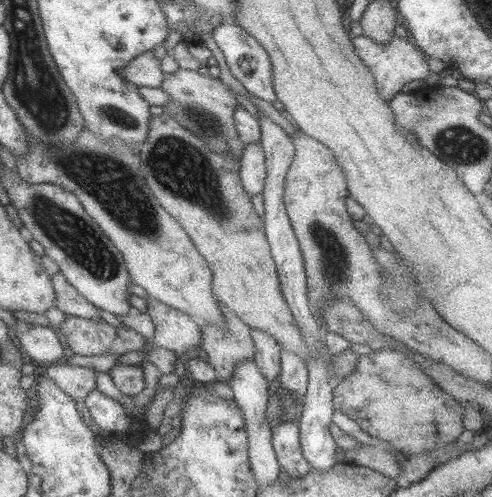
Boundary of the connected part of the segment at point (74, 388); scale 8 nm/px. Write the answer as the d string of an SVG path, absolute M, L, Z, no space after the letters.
M45 364L46 372L52 380L76 402L85 400L89 392L96 389L96 373L94 369L78 365Z

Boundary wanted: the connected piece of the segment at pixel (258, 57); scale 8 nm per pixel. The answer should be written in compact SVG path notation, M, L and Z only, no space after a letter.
M223 22L215 28L212 37L222 52L223 66L228 67L250 94L271 103L277 100L272 80L272 61L264 47L249 32L236 23Z

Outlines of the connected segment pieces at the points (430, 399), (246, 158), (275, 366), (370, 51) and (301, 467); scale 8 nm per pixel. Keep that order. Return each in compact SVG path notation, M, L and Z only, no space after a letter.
M401 351L362 355L352 373L334 384L335 411L342 411L370 436L388 442L398 453L443 449L465 431L465 407L446 394L412 358Z
M261 144L245 146L241 158L240 180L250 196L262 194L267 178L265 153Z
M251 328L250 332L255 343L254 359L270 384L281 373L282 348L267 332L255 328Z
M364 35L353 36L352 39L355 53L371 70L377 91L385 101L390 102L391 98L394 98L394 95L402 90L404 84L413 80L423 80L428 75L433 74L428 67L428 56L418 50L411 39L405 39L399 35L394 35L392 40L385 43L375 43L370 37Z
M282 422L273 425L272 444L280 466L290 477L305 475L311 464L304 458L296 422Z

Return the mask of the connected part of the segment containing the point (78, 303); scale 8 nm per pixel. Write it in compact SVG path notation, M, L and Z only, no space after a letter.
M52 274L52 287L54 287L56 302L58 307L66 315L72 315L80 318L93 319L100 317L100 311L97 306L88 302L74 287L72 287L65 277L59 274Z

